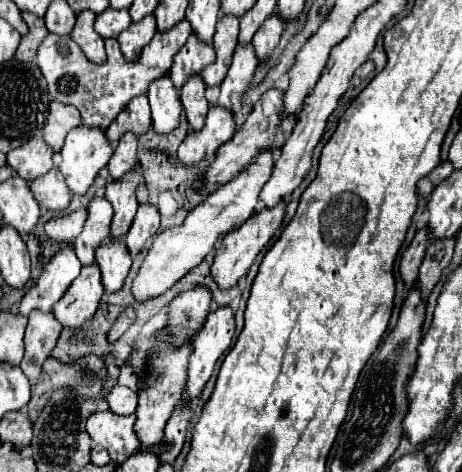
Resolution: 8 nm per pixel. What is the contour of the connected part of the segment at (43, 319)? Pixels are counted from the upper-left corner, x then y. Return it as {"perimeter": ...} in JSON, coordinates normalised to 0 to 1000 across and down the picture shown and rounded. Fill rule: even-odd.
{"perimeter":[[[69,661],[61,669],[61,695],[52,712],[52,763],[43,771],[52,797],[65,805],[65,814],[78,814],[91,792],[91,771],[108,758],[126,716],[130,716],[134,691],[117,669],[100,669],[91,661]]]}

